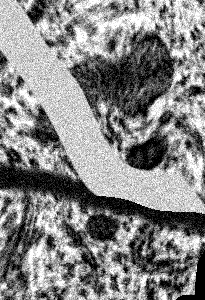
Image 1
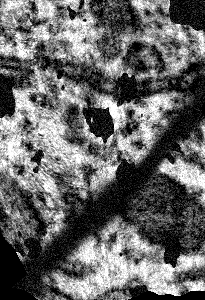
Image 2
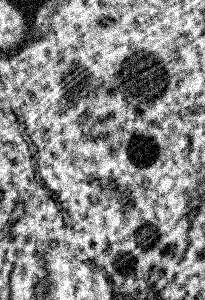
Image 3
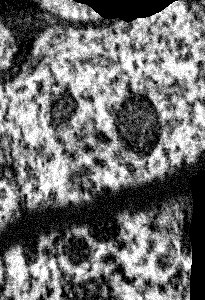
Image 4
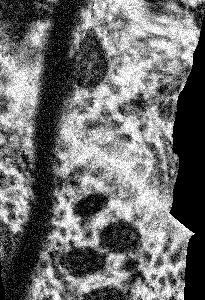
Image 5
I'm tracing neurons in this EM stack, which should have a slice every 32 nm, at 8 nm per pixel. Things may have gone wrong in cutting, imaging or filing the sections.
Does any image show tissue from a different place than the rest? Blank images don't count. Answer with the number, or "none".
2

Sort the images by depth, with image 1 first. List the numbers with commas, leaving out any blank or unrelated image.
1, 3, 4, 5

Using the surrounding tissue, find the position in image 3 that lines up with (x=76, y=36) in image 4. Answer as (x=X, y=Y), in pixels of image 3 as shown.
(x=79, y=0)

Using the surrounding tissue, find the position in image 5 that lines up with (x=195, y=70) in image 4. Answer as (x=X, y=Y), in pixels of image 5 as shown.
(x=144, y=3)

